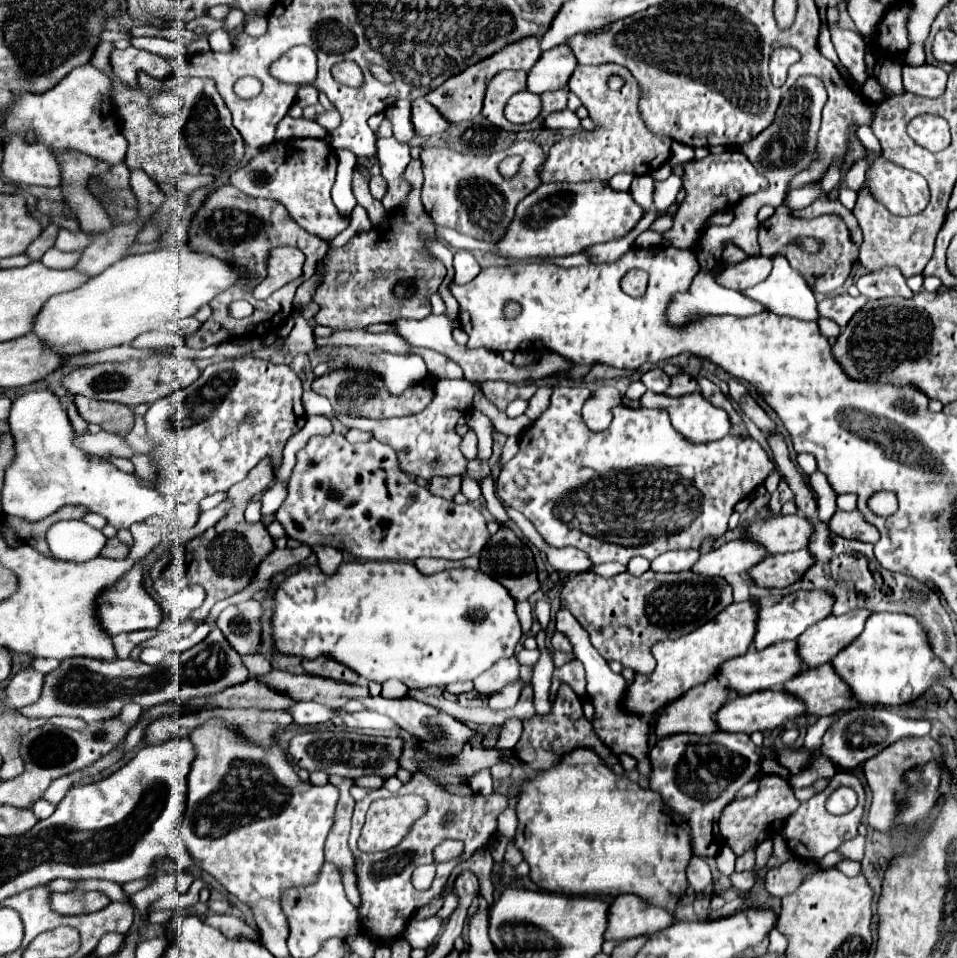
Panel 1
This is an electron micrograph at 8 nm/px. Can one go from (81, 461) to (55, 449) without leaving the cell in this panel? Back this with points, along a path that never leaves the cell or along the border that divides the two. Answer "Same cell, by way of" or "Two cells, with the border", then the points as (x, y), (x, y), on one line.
Same cell, by way of (73, 455)

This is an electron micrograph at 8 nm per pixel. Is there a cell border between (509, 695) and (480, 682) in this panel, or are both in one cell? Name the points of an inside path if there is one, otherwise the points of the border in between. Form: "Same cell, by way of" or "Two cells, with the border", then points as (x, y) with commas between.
Two cells, with the border (491, 695), (502, 690), (506, 685), (521, 680)

